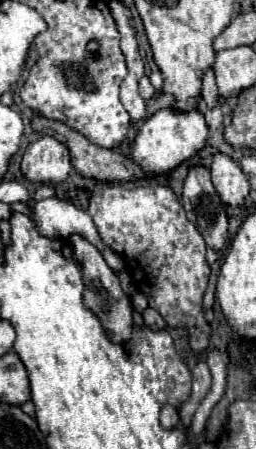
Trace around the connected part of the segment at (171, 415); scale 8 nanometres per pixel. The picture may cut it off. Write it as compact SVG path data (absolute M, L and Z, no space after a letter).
M163 406L161 408L161 426L165 430L173 430L173 428L177 428L177 424L179 424L177 408L175 406Z

